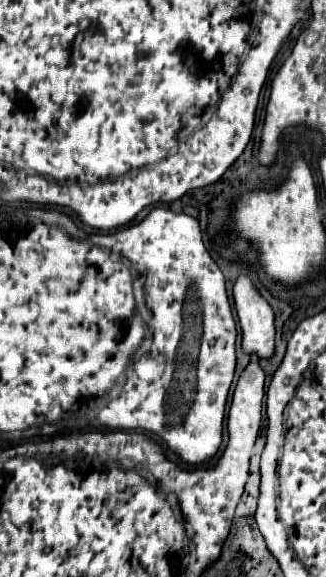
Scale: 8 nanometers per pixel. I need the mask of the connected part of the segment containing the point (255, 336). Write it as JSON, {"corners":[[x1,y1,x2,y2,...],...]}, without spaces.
{"corners":[[247,274,239,276,233,288,233,298,235,298,239,326,241,326,243,352,249,356,255,354,259,360,273,358,275,354,273,310,255,290]]}

